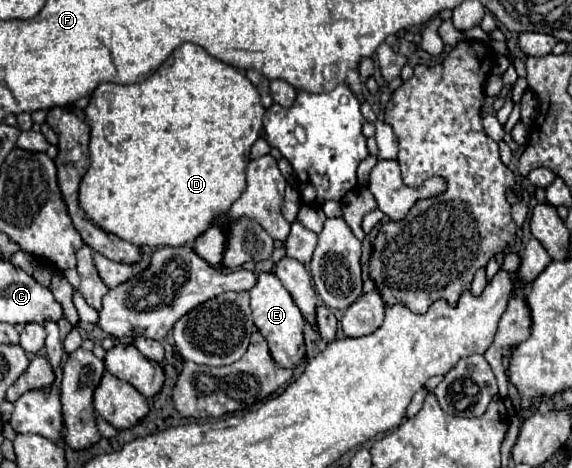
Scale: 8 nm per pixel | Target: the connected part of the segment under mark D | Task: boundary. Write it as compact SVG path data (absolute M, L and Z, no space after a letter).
M185 42L139 84L99 84L85 108L91 126L91 164L79 184L79 206L105 232L135 246L193 244L245 190L245 168L253 142L263 134L259 92L237 68Z

